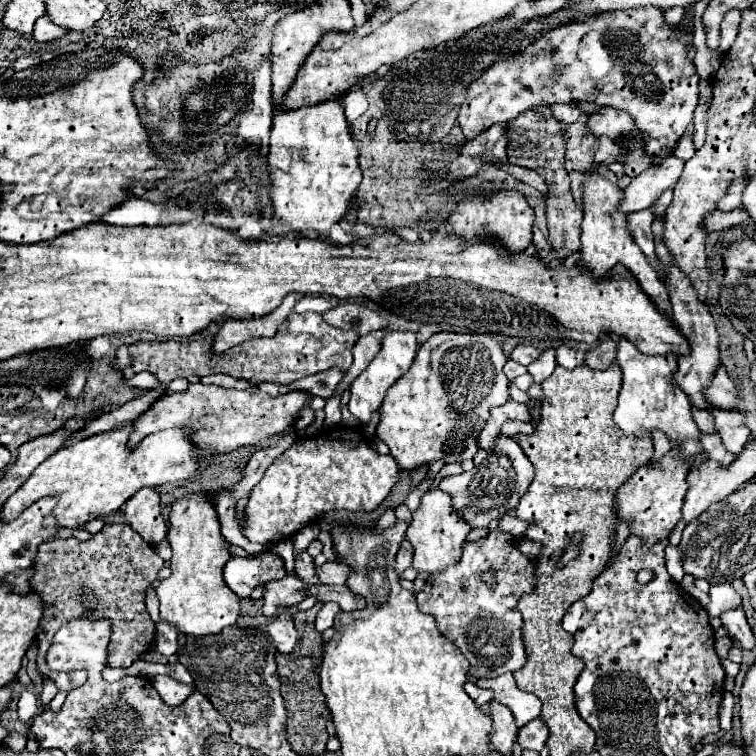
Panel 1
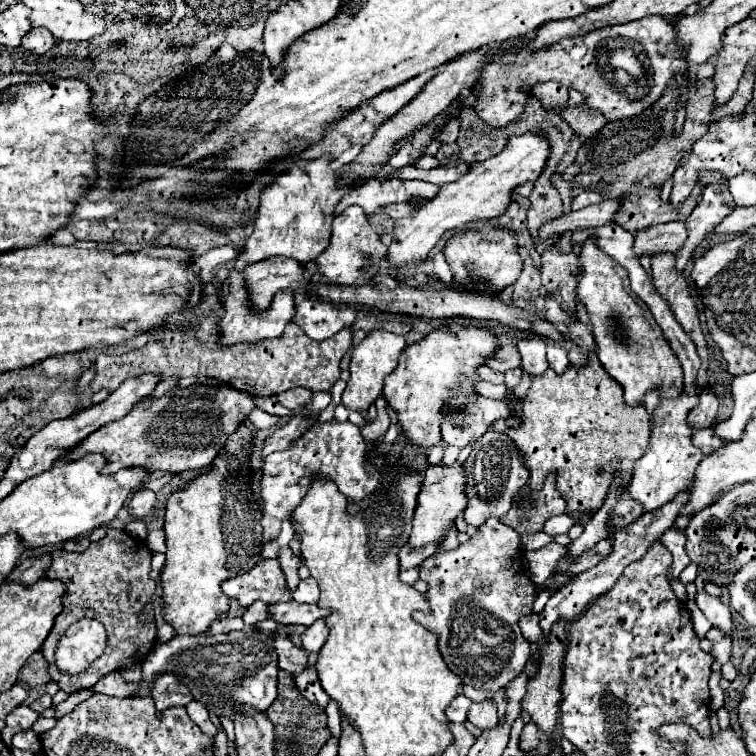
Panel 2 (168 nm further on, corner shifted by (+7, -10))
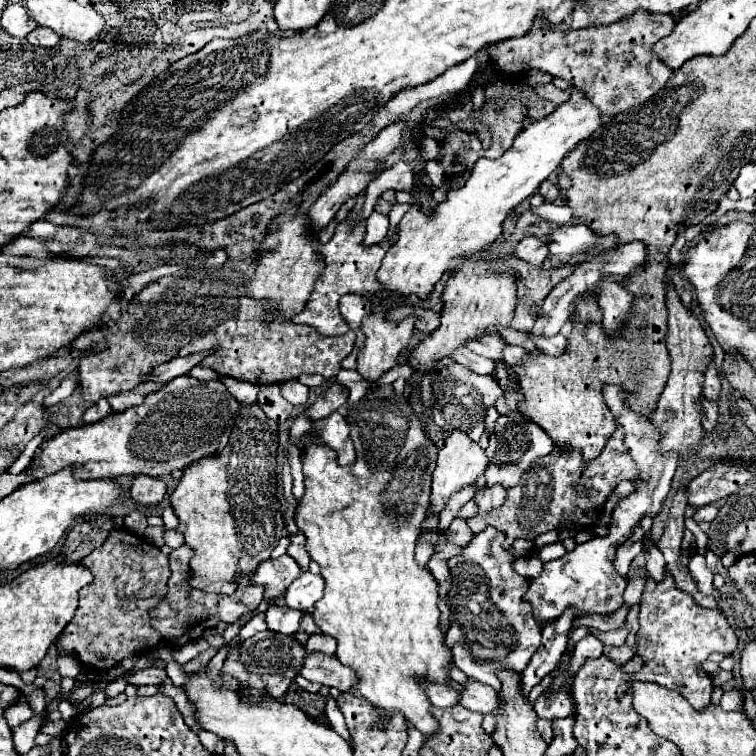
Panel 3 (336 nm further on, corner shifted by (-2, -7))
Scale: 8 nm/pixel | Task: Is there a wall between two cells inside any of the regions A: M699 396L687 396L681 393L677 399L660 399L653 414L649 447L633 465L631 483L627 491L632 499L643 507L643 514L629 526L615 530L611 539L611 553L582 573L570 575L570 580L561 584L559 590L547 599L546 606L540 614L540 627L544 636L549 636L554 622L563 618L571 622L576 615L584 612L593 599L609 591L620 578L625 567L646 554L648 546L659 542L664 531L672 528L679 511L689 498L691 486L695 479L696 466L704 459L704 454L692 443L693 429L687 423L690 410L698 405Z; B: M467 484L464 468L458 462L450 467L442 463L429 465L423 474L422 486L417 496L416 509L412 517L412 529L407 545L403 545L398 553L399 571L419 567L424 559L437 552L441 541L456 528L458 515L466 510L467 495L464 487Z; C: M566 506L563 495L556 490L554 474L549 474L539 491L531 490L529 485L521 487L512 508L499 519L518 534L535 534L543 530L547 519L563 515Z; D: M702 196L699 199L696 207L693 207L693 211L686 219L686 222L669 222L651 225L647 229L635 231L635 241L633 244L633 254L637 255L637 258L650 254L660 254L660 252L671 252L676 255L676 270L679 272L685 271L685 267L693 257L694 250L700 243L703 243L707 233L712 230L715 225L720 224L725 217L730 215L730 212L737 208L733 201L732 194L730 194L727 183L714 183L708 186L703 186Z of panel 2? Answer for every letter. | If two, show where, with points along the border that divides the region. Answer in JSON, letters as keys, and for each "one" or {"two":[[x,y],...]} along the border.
{"A":{"two":[[690,487],[688,486],[663,506],[643,512]]},"B":{"two":[[440,541],[437,540],[419,548],[412,548],[407,544]]},"C":"one","D":{"two":[[685,222],[687,239],[675,253]]}}

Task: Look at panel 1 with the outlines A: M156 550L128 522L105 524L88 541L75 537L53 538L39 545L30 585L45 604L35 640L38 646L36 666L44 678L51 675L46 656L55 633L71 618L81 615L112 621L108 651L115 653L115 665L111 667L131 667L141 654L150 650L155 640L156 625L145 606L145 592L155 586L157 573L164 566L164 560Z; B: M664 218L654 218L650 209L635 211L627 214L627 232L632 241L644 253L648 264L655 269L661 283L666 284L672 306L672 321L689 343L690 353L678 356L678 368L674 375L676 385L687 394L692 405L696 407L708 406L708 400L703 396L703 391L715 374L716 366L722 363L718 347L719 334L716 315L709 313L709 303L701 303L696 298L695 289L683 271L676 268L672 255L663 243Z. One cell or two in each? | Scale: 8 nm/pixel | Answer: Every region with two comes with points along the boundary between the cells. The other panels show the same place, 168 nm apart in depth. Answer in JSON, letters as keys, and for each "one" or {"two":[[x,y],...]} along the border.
{"A":"one","B":{"two":[[654,218],[651,223],[651,229],[655,254],[665,266],[666,283]]}}

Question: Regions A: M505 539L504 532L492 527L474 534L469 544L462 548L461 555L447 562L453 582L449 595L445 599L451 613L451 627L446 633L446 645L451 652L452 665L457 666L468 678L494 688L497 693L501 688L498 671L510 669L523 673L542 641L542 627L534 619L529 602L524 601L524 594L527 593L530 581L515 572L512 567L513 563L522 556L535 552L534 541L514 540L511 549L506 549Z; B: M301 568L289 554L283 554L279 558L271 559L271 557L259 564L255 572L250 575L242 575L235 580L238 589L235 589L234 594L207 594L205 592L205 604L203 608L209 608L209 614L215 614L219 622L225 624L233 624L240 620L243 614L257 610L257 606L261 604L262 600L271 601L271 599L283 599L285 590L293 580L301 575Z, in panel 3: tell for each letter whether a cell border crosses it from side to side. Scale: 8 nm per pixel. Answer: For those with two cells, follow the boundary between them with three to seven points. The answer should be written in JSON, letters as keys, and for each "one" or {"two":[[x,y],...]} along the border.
{"A":"one","B":{"two":[[251,574],[252,580],[264,588],[264,598]]}}

